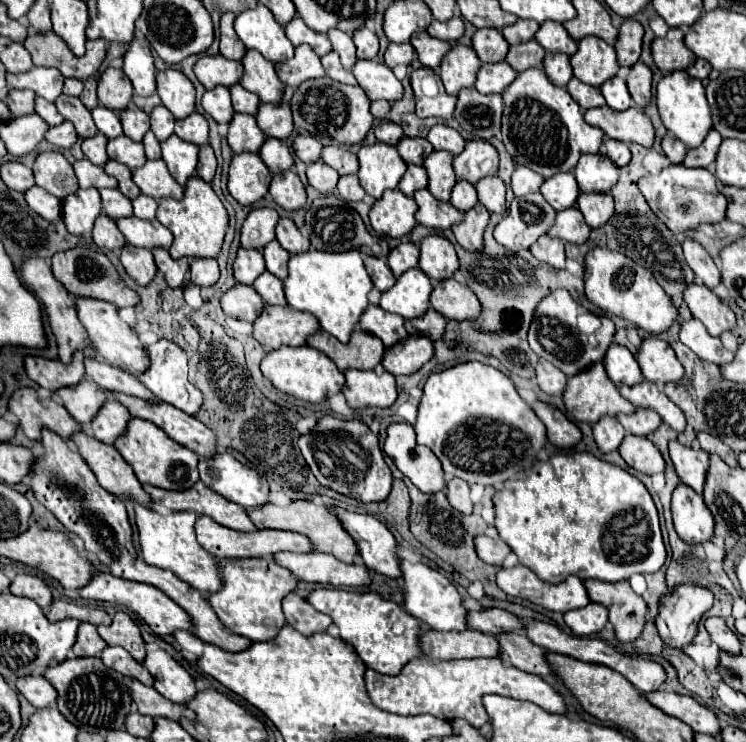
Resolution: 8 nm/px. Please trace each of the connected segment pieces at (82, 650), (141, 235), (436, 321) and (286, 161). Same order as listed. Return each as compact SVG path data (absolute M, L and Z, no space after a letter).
M81 623L81 625L79 625L77 641L75 641L75 645L73 645L73 653L75 653L77 657L99 655L105 647L107 647L107 643L99 637L95 625L91 625L91 623Z
M129 217L129 219L117 219L117 227L123 233L125 241L133 247L143 247L143 249L171 247L173 235L159 221L143 221L137 217Z
M429 309L427 315L417 317L417 319L411 321L411 327L415 329L415 333L425 335L431 341L439 341L443 337L445 325L447 325L447 319L443 315L439 315L437 311L433 311L433 309Z
M267 139L265 145L259 151L259 157L267 163L267 167L271 169L271 173L287 171L287 169L291 169L295 165L291 151L279 139Z

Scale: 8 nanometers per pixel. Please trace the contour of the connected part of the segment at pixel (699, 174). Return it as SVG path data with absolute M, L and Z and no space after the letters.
M669 165L659 175L649 175L639 181L639 191L649 203L651 211L667 225L667 229L677 235L685 231L695 231L701 223L725 221L727 199L719 191L717 177L707 169L689 169L685 165Z

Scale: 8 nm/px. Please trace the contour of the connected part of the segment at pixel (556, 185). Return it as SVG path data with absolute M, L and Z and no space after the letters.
M561 173L561 175L553 175L553 177L545 179L545 183L541 185L541 193L545 195L547 203L555 211L563 211L563 209L575 207L577 195L579 195L579 185L577 185L577 179L573 177L573 173Z

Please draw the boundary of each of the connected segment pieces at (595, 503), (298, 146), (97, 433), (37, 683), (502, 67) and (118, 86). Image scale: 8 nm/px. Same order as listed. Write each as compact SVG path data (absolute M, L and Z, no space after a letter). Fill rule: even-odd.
M555 453L545 463L537 461L531 469L527 469L525 479L509 479L503 485L503 489L495 495L493 501L495 501L495 527L501 535L501 539L511 547L511 551L515 551L515 555L519 557L519 561L525 567L529 567L537 577L541 577L547 583L561 583L569 575L577 575L581 581L599 579L599 581L607 581L607 583L617 583L617 581L629 579L635 573L643 573L643 575L645 573L655 573L665 563L665 545L663 545L663 537L661 537L661 529L659 529L657 509L655 509L655 503L653 503L649 491L645 489L645 485L637 477L623 471L621 467L611 465L607 461L601 461L601 459L593 457L591 453Z
M299 133L293 141L293 151L295 155L303 161L303 163L313 163L313 161L319 161L321 159L321 149L323 145L309 133Z
M105 401L91 421L91 433L95 439L113 445L117 435L121 435L129 423L129 411L117 401Z
M21 677L17 679L17 691L35 707L35 709L47 709L57 705L57 691L45 677Z
M501 61L501 63L483 63L481 71L477 75L475 89L485 93L485 95L503 93L505 87L509 87L515 81L515 77L517 77L517 73L505 61Z
M107 67L107 71L99 79L97 87L99 103L113 111L123 111L129 107L133 97L133 85L129 83L129 77L123 73L123 69Z

